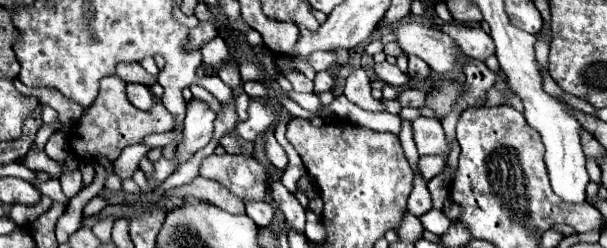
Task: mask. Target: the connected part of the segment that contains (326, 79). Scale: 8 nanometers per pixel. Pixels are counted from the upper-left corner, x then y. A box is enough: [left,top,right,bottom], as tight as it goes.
[314,72,332,94]

